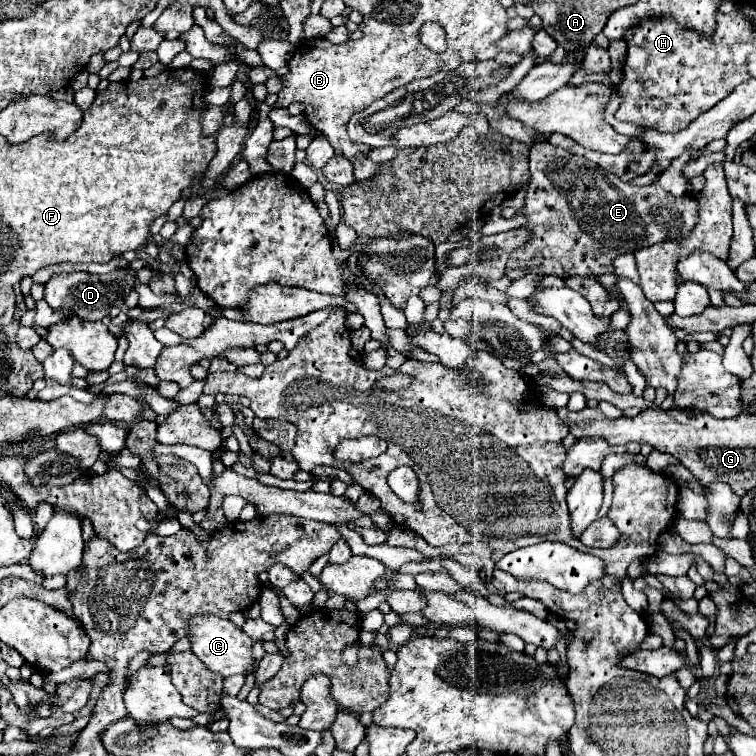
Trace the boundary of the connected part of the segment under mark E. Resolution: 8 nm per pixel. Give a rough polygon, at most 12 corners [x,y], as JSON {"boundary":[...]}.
{"boundary":[[530,150],[504,276],[614,272],[696,226],[690,196]]}

